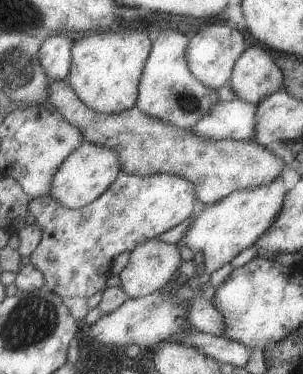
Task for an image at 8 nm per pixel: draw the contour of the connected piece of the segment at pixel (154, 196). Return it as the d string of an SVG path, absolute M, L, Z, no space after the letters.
M121 172L118 176L118 179L109 187L98 199L95 199L92 203L89 203L83 208L67 208L62 204L59 204L53 197L50 195L45 195L44 197L39 197L36 199L31 199L29 203L29 212L35 216L36 225L43 231L41 242L39 246L30 254L31 262L36 269L40 270L40 273L43 273L43 276L46 279L46 287L54 292L56 295L59 295L63 299L75 298L75 297L85 297L90 298L97 292L103 292L107 286L107 280L109 278L109 271L112 267L112 262L115 260L117 255L121 253L133 252L137 246L147 242L148 240L159 238L164 232L170 231L173 227L182 223L187 217L191 216L191 213L195 210L195 203L197 202L196 197L196 186L188 181L186 178L180 177L179 175L170 175L170 174L154 174L151 176L139 176L132 174L125 174Z

